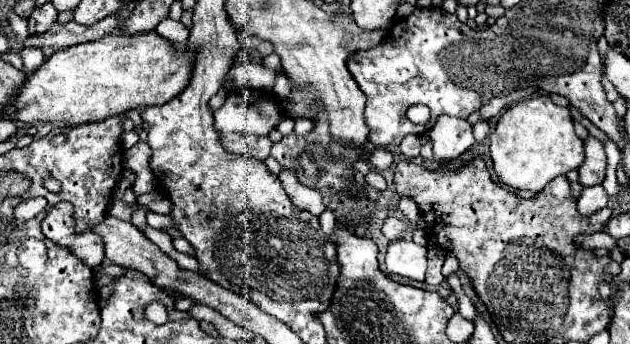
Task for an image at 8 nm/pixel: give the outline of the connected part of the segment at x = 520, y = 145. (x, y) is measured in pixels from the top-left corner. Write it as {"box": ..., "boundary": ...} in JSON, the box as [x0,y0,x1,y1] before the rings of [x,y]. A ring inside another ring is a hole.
{"box":[489,95,585,193],"boundary":[[[539,95],[509,107],[499,117],[489,139],[493,171],[499,181],[511,189],[529,189],[539,193],[557,175],[577,169],[585,159],[583,141],[575,135],[569,109],[555,105],[549,95]]]}

